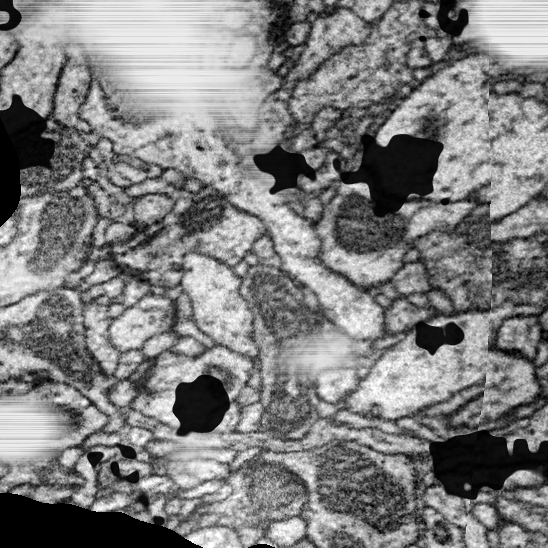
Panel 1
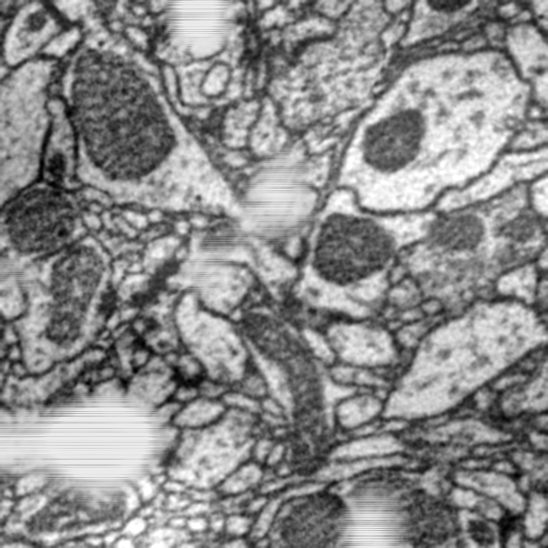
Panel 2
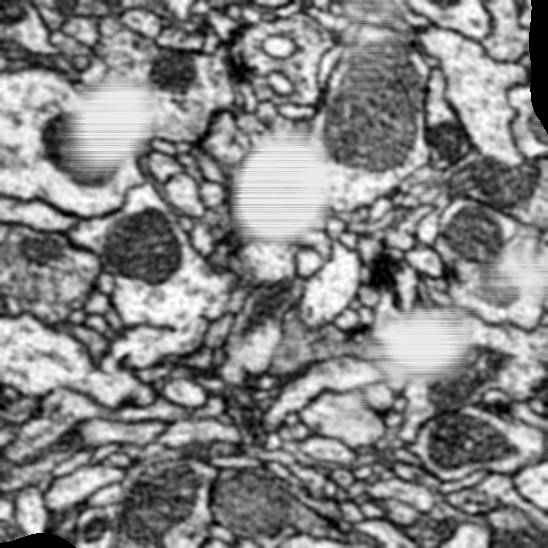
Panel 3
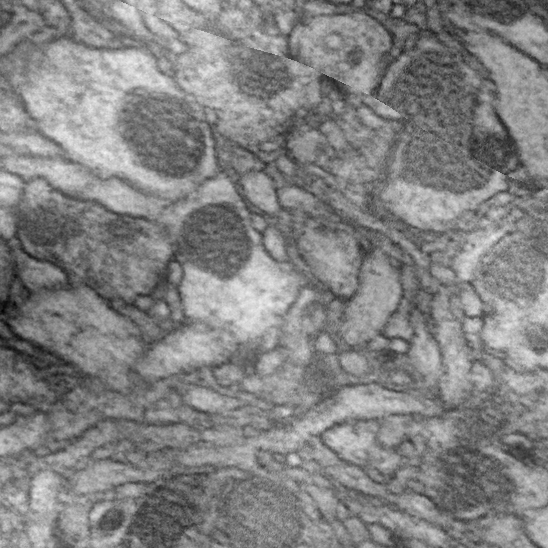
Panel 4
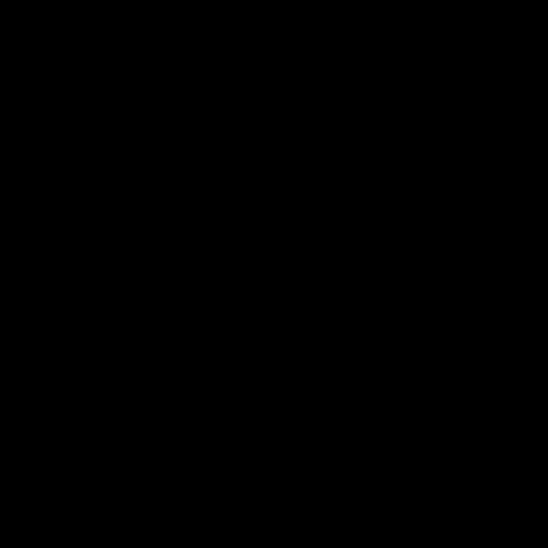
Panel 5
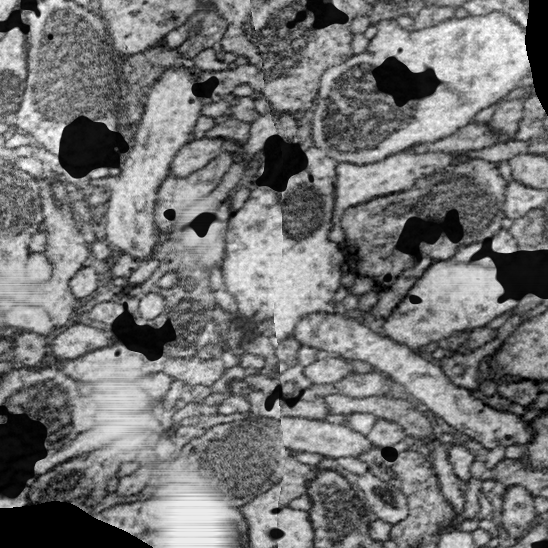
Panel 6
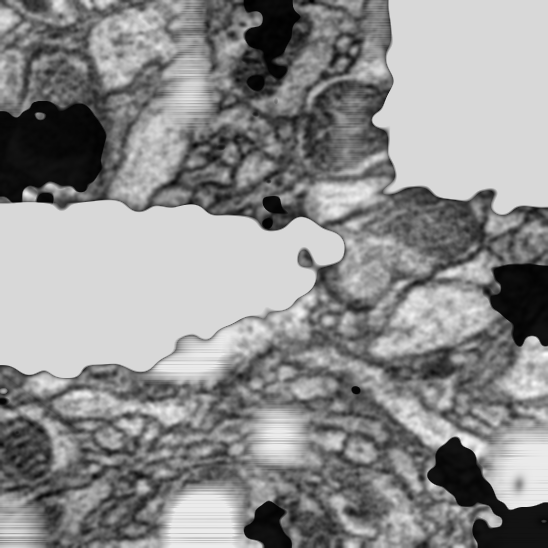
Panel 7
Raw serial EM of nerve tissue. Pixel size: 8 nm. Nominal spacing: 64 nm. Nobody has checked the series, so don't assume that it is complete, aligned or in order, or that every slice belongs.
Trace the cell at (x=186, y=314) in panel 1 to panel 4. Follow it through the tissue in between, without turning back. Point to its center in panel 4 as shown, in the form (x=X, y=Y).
(x=381, y=343)

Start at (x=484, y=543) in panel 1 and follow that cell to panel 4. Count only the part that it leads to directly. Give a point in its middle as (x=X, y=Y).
(x=100, y=476)

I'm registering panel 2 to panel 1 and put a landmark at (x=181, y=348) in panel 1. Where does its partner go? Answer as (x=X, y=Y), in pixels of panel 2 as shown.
(x=193, y=409)

